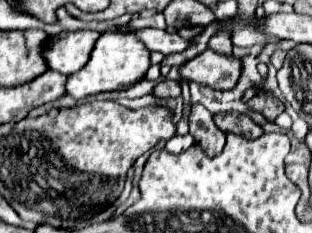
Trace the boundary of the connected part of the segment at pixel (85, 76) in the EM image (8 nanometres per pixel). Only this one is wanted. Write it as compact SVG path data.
M103 33L97 39L87 65L75 75L67 77L65 89L67 89L67 95L71 95L77 101L95 93L103 93L103 91L127 89L145 77L149 65L151 65L149 49L137 37L123 35L123 33Z

